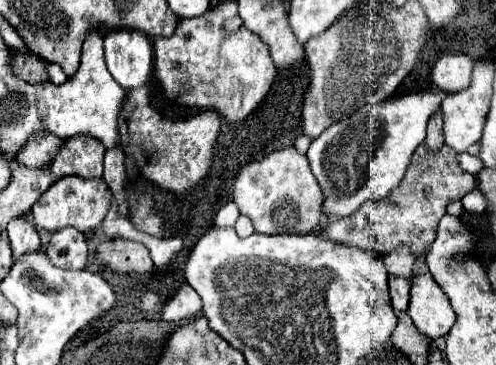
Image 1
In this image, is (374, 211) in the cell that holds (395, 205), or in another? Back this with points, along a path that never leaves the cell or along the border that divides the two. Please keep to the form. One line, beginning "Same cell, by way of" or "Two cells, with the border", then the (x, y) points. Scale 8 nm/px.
Same cell, by way of (383, 209)

